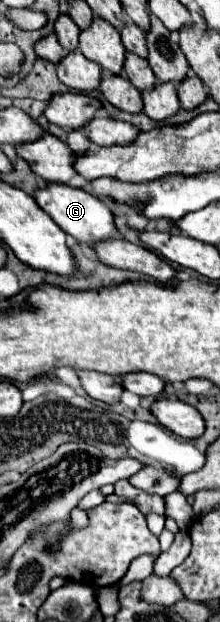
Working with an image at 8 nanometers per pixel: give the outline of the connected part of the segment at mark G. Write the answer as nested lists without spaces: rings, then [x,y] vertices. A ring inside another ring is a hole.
[[[49,183],[45,189],[39,189],[35,195],[37,205],[71,237],[75,237],[79,243],[95,245],[99,241],[107,241],[117,237],[117,227],[115,227],[115,217],[105,201],[99,201],[97,197],[91,197],[83,189],[73,189],[69,185],[61,183]]]

